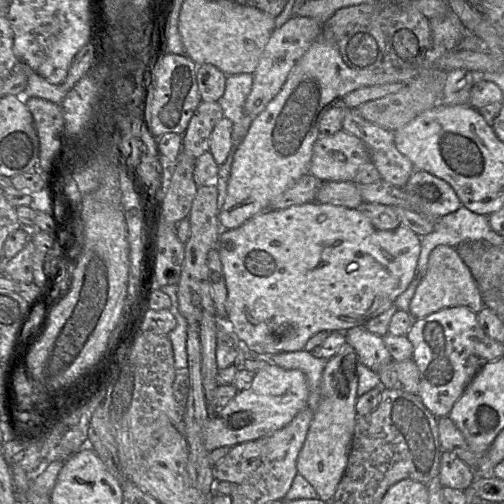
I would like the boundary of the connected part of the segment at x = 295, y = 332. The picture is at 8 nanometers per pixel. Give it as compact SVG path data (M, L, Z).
M310 202L303 205L295 205L283 210L269 209L264 211L236 229L223 230L219 238L218 251L223 265L228 298L226 302L226 321L220 321L222 325L228 325L232 334L240 341L246 343L251 351L259 354L279 354L300 351L311 337L321 331L344 332L364 326L370 319L382 314L395 304L395 300L401 295L413 280L421 252L421 238L414 231L405 226L399 226L393 230L378 230L370 220L358 209L347 208L332 204Z

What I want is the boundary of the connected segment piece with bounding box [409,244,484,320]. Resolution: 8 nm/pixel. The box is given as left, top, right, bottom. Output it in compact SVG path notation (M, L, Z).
M438 245L430 253L427 271L418 284L409 305L414 319L424 318L444 308L465 306L478 313L484 307L481 291L469 268L454 247Z

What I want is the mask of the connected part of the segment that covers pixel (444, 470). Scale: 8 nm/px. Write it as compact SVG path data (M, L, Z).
M443 452L439 478L443 487L466 490L475 480L475 471L453 452Z

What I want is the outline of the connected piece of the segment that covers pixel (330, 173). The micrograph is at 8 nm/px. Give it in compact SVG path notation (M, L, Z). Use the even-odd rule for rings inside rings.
M340 130L316 140L309 174L323 182L353 181L358 169L368 161L370 155L363 141Z

